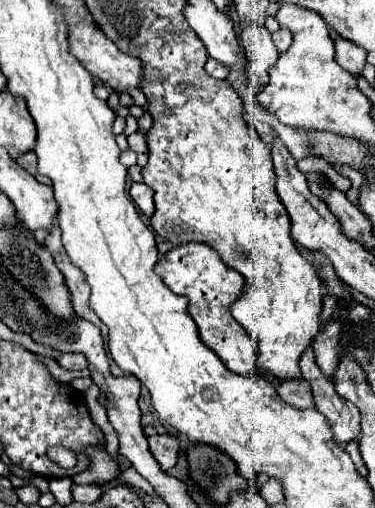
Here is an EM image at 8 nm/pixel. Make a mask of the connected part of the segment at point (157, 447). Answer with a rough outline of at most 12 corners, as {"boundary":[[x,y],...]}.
{"boundary":[[151,435],[151,455],[161,469],[169,471],[177,461],[177,439]]}

